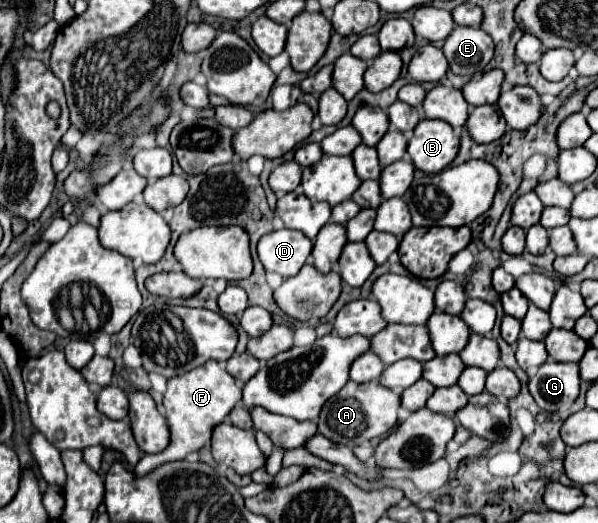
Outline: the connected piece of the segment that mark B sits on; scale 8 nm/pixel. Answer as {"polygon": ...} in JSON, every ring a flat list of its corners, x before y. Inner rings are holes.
{"polygon":[[423,119,413,131,407,153,415,167,423,173,439,173,449,167,459,151,459,137,455,137,449,123,439,119]]}

